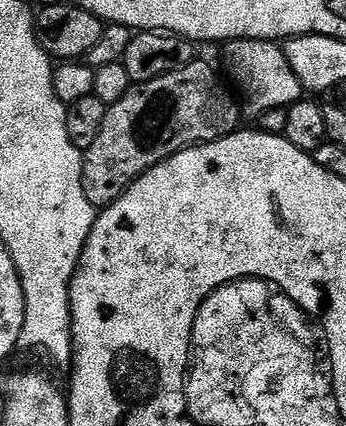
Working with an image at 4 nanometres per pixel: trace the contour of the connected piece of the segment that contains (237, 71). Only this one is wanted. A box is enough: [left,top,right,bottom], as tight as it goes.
[224,41,303,119]

